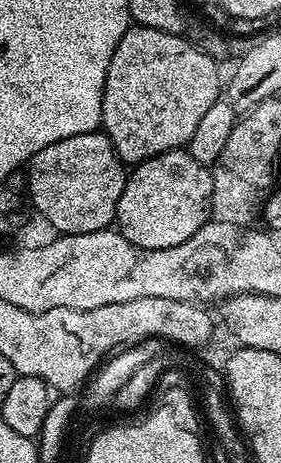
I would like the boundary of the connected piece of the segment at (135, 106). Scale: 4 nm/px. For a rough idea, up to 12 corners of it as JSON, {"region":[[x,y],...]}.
{"region":[[134,24],[101,129],[126,166],[188,146],[218,62]]}

